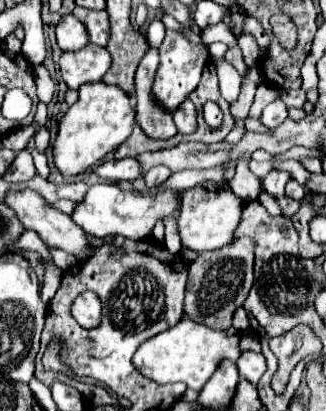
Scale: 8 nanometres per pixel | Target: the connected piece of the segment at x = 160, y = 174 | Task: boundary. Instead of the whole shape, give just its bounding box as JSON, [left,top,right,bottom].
[144,165,172,187]

